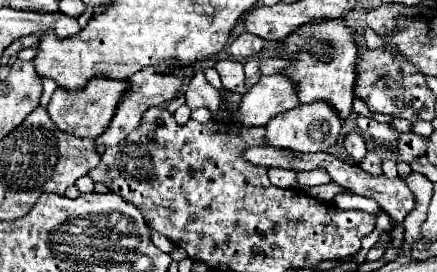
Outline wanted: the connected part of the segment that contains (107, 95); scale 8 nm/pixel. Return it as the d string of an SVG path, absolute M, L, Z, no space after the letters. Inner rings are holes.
M94 76L80 92L64 92L64 88L58 88L52 94L52 100L48 104L48 114L52 122L68 134L74 134L78 138L98 138L100 132L104 132L110 126L110 120L114 118L114 112L118 108L118 102L122 100L122 94L130 88L130 78L110 78L110 76Z

